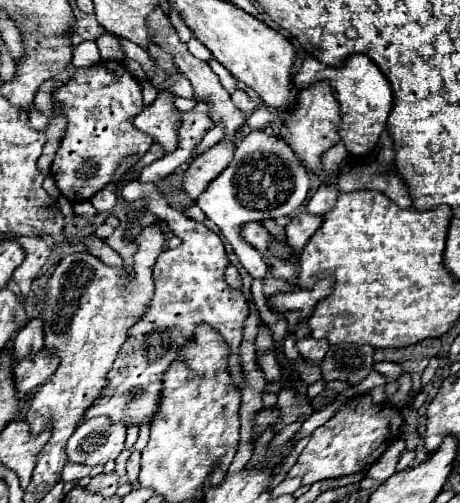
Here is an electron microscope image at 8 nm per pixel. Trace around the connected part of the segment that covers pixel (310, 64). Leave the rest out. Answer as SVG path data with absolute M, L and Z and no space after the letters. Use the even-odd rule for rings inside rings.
M352 54L346 58L346 62L340 68L332 68L322 64L320 60L308 56L300 68L300 72L294 76L294 86L298 90L310 88L318 82L330 82L332 90L338 92L338 102L340 102L340 114L342 114L342 126L340 126L340 138L348 146L346 150L352 156L362 156L372 150L376 144L378 136L386 128L388 114L392 110L392 88L388 78L380 72L380 68L362 54Z

